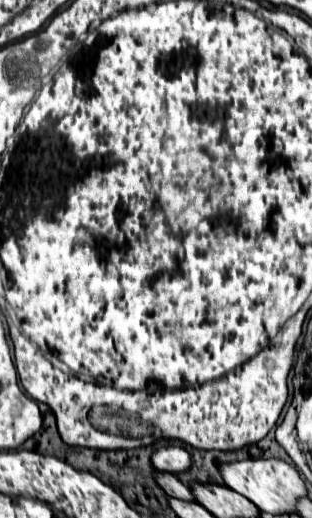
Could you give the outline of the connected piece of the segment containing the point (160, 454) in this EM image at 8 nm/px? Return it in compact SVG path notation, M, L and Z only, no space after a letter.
M167 445L167 447L157 449L153 453L151 461L153 461L155 469L169 471L169 473L181 473L181 471L189 469L189 465L191 465L191 457L181 445Z

